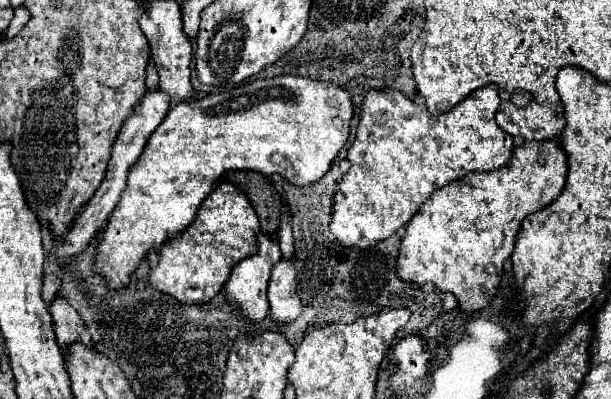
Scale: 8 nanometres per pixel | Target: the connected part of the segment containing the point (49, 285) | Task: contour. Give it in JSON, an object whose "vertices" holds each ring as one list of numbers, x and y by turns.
{"vertices":[[45,274,43,276,43,300,51,302,57,296,59,286,61,286,61,280,55,274]]}

